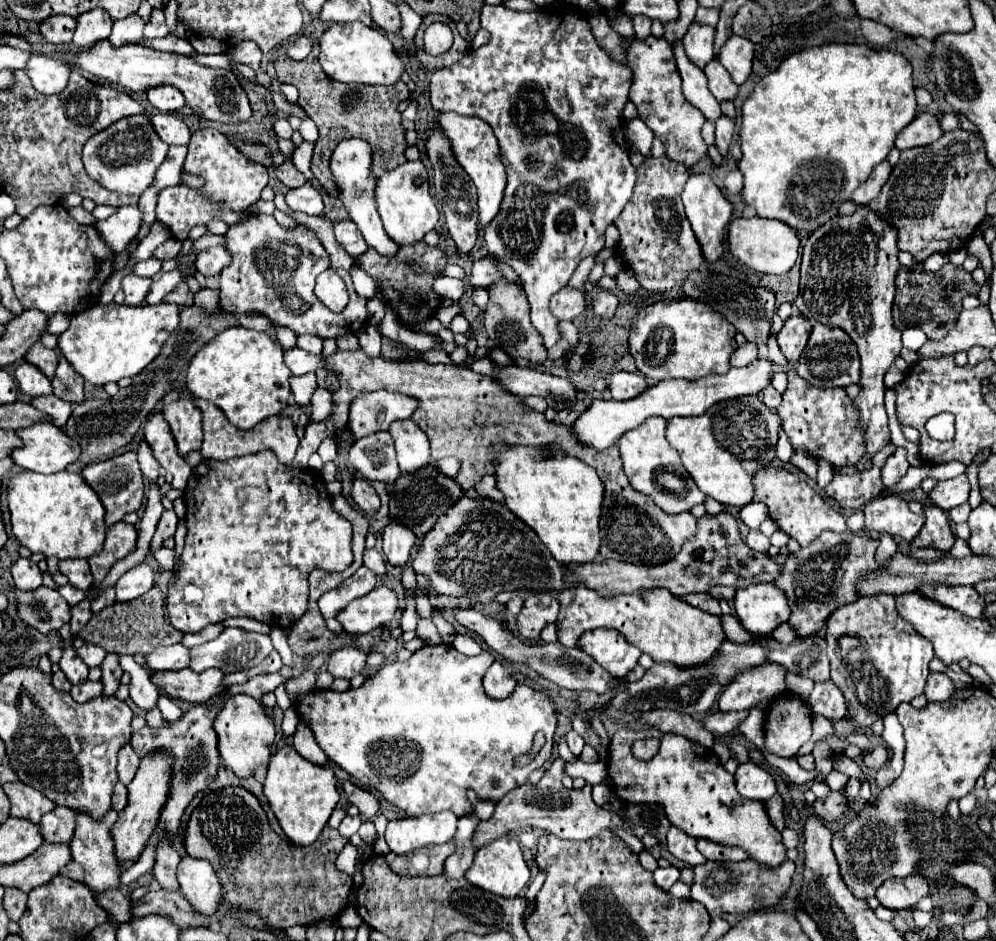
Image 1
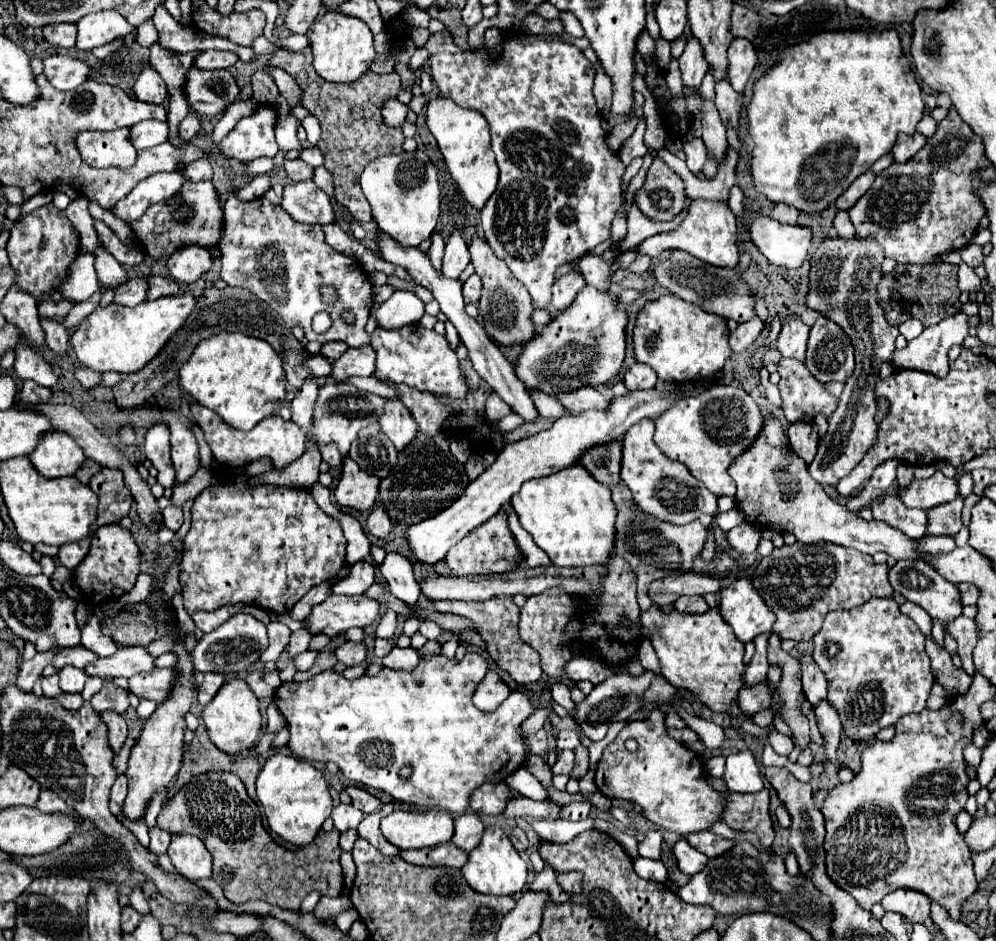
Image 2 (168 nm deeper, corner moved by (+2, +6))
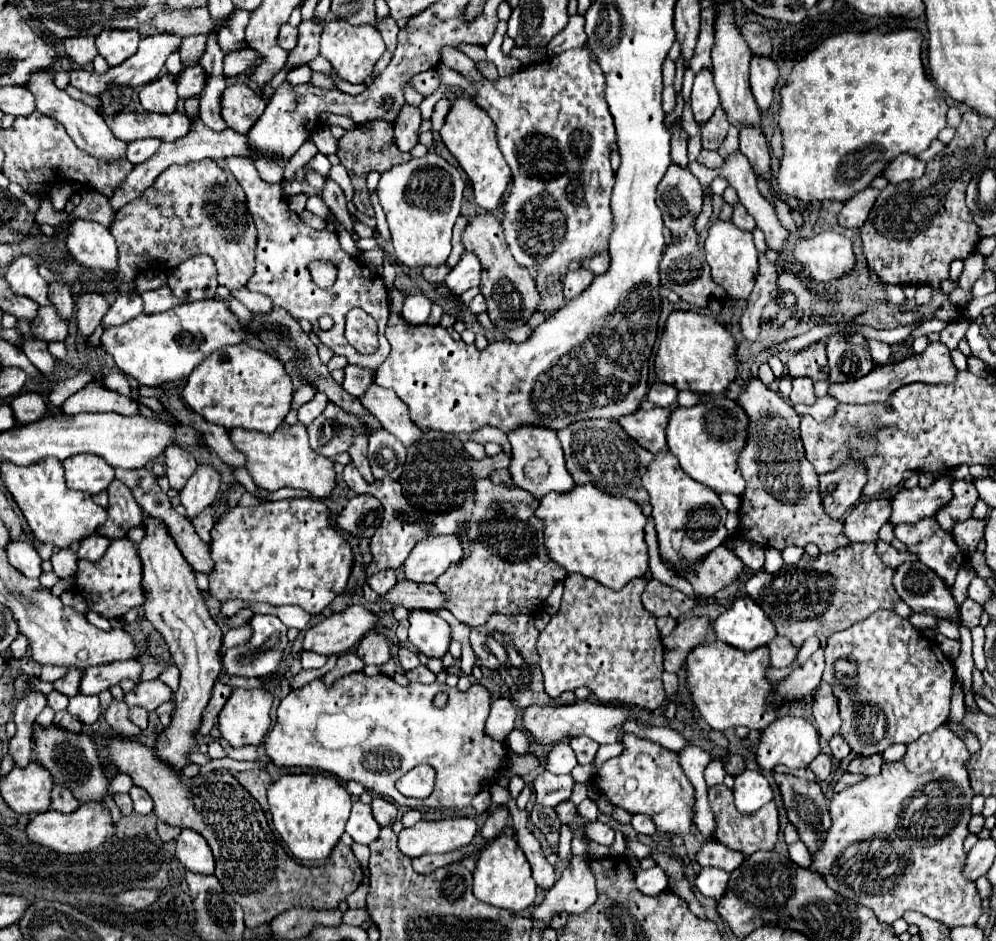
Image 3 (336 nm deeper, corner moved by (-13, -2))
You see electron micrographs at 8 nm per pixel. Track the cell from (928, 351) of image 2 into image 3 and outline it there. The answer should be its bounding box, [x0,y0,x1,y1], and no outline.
[828,342,956,404]

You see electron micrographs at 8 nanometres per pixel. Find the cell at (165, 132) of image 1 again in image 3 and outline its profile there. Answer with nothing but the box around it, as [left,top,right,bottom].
[126,140,160,166]

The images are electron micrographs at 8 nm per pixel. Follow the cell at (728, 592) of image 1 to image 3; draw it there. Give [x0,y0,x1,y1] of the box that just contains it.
[642,578,694,618]

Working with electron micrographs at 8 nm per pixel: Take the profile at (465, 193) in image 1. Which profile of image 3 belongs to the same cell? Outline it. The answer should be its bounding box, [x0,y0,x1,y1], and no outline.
[444,252,480,296]

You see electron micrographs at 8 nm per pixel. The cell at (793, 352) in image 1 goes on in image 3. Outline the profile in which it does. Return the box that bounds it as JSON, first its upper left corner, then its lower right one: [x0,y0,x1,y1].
[786,342,828,382]

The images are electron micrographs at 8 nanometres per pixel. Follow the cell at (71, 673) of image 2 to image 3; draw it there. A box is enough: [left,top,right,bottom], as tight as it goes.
[68,696,100,724]

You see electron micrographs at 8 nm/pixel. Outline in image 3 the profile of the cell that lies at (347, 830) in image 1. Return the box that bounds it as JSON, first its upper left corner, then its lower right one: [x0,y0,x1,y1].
[346,802,380,846]

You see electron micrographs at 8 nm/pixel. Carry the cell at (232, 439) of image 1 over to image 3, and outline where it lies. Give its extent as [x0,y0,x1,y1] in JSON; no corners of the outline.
[230,422,336,500]

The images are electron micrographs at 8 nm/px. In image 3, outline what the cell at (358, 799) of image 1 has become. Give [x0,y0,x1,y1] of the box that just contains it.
[372,798,398,826]

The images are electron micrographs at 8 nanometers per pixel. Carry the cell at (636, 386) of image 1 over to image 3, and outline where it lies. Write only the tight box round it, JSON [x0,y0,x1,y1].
[648,384,678,406]

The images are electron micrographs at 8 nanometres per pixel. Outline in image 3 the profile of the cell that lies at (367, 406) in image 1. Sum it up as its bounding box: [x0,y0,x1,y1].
[308,402,364,460]

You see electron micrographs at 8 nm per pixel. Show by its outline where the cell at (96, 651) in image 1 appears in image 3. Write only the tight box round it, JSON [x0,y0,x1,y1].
[54,668,80,698]

